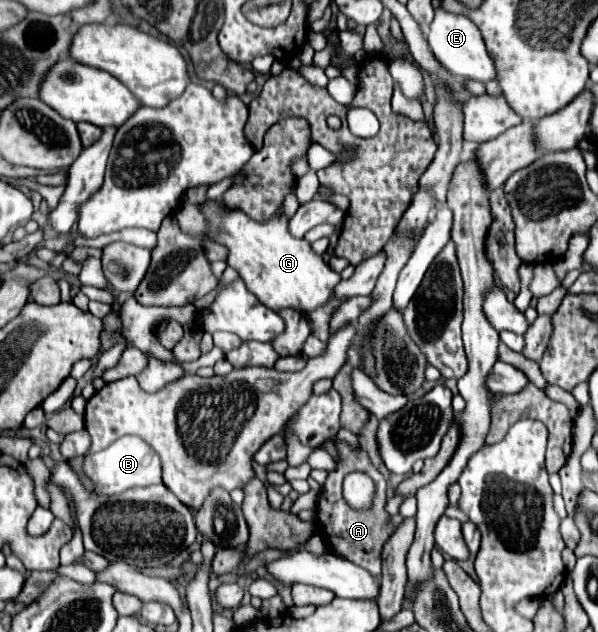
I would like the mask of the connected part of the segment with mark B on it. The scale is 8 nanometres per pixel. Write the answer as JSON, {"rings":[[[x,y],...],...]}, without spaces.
{"rings":[[[123,436],[115,440],[107,450],[87,454],[83,462],[83,474],[91,480],[95,494],[113,496],[129,488],[159,484],[161,482],[161,460],[159,460],[159,454],[139,436]]]}

